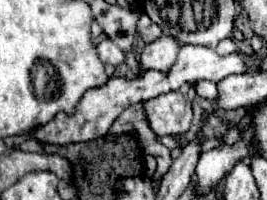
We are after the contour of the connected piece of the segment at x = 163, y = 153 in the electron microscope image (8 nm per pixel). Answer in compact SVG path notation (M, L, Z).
M136 102L136 104L132 104L132 106L128 106L128 108L114 120L112 128L110 128L108 134L106 134L106 140L114 142L114 140L116 140L118 136L122 136L122 134L134 134L134 136L138 136L144 152L146 152L146 154L152 154L152 156L156 158L158 168L156 168L156 174L154 174L152 180L162 178L162 176L168 172L168 168L170 168L170 164L172 164L170 150L168 150L164 144L160 144L158 136L156 136L154 130L150 128L150 122L148 122L148 118L146 118L144 102Z

